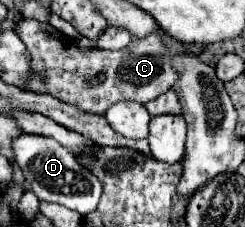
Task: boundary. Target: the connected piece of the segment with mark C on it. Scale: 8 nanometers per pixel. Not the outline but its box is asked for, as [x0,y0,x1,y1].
[16,18,176,114]

